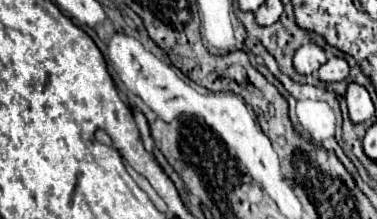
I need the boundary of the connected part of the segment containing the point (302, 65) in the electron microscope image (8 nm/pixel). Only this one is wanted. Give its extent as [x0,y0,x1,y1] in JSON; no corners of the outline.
[294,42,326,74]

